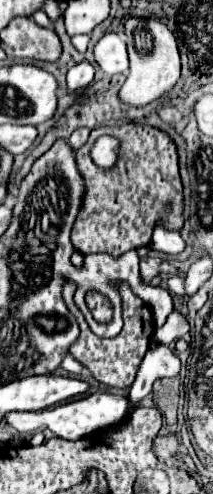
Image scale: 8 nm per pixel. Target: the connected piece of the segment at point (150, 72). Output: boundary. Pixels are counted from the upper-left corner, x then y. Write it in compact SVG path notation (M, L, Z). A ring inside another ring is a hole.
M129 16L125 18L125 34L127 34L127 50L129 50L129 74L127 80L119 92L121 102L127 102L131 106L145 106L157 98L161 98L165 92L169 92L179 76L181 76L181 64L179 64L179 50L173 32L155 18L139 18ZM149 34L153 40L153 48L149 50Z

